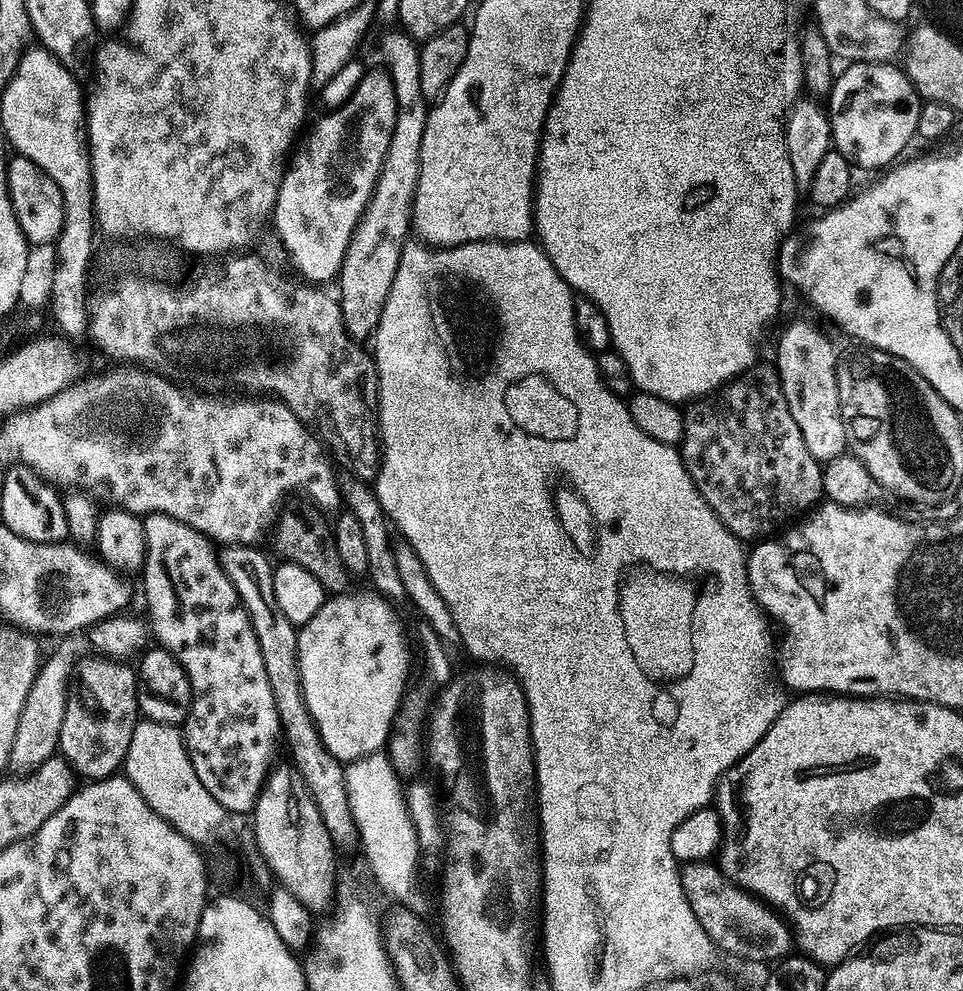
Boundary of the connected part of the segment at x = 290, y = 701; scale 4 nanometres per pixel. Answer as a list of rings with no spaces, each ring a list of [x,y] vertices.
[[[235,545],[225,547],[220,557],[223,570],[238,590],[255,628],[255,636],[258,638],[263,662],[266,665],[267,678],[271,689],[274,690],[281,733],[292,754],[291,763],[305,784],[307,795],[317,808],[321,819],[350,820],[353,818],[353,812],[350,810],[349,794],[345,786],[345,765],[333,758],[321,742],[320,732],[305,704],[304,691],[301,689],[300,664],[297,662],[298,630],[286,617],[277,614],[265,583],[264,586],[262,584],[261,577],[269,577],[272,569],[271,561],[268,562],[269,557],[266,554],[265,556],[257,547]]]

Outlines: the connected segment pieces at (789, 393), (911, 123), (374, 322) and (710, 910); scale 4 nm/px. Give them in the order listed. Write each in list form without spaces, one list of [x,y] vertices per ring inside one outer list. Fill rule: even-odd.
[[[800,320],[793,328],[785,330],[780,341],[776,344],[776,360],[774,366],[780,374],[780,381],[784,386],[786,400],[790,406],[790,414],[794,414],[794,422],[798,422],[798,430],[802,430],[802,442],[806,442],[806,450],[814,454],[814,458],[821,462],[829,462],[845,455],[848,448],[846,426],[840,417],[840,399],[838,398],[838,378],[836,365],[838,351],[812,324]]]
[[[892,62],[887,64],[849,63],[845,67],[848,69],[835,77],[832,93],[826,100],[832,125],[831,143],[835,151],[841,152],[857,169],[886,167],[916,136],[922,97],[909,80],[907,71],[903,67],[895,68],[896,66]]]
[[[388,30],[380,40],[380,52],[389,64],[387,67],[392,75],[396,95],[394,134],[390,134],[390,146],[386,146],[386,158],[380,167],[372,197],[354,226],[352,237],[346,246],[338,277],[338,301],[345,330],[353,340],[359,342],[366,341],[367,336],[369,339],[380,324],[394,274],[400,265],[400,257],[406,252],[412,221],[412,198],[418,184],[422,134],[426,130],[430,111],[430,102],[422,94],[422,82],[418,79],[420,49],[417,41],[403,30],[390,31],[394,30]]]
[[[685,861],[679,869],[680,882],[687,902],[694,911],[694,916],[698,918],[699,925],[706,930],[707,936],[715,947],[719,949],[721,947],[730,954],[738,954],[752,960],[760,960],[764,957],[768,960],[772,958],[778,960],[791,951],[789,948],[792,932],[789,925],[769,905],[729,881],[719,867],[711,861]],[[764,944],[768,945],[768,949],[761,948]]]

